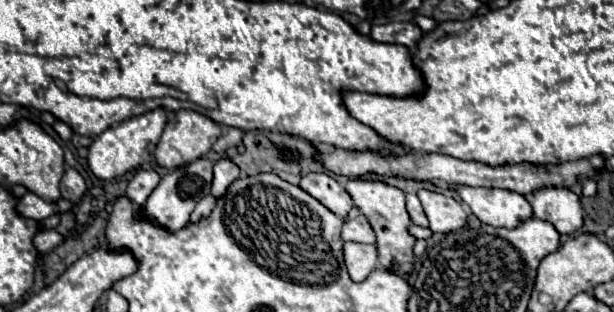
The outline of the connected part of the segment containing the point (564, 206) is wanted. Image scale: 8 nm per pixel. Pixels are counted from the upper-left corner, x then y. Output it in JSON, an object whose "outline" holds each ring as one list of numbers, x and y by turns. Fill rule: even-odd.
{"outline":[[540,188,526,196,536,218,550,222,560,234,572,234,582,226,582,206,568,188]]}

